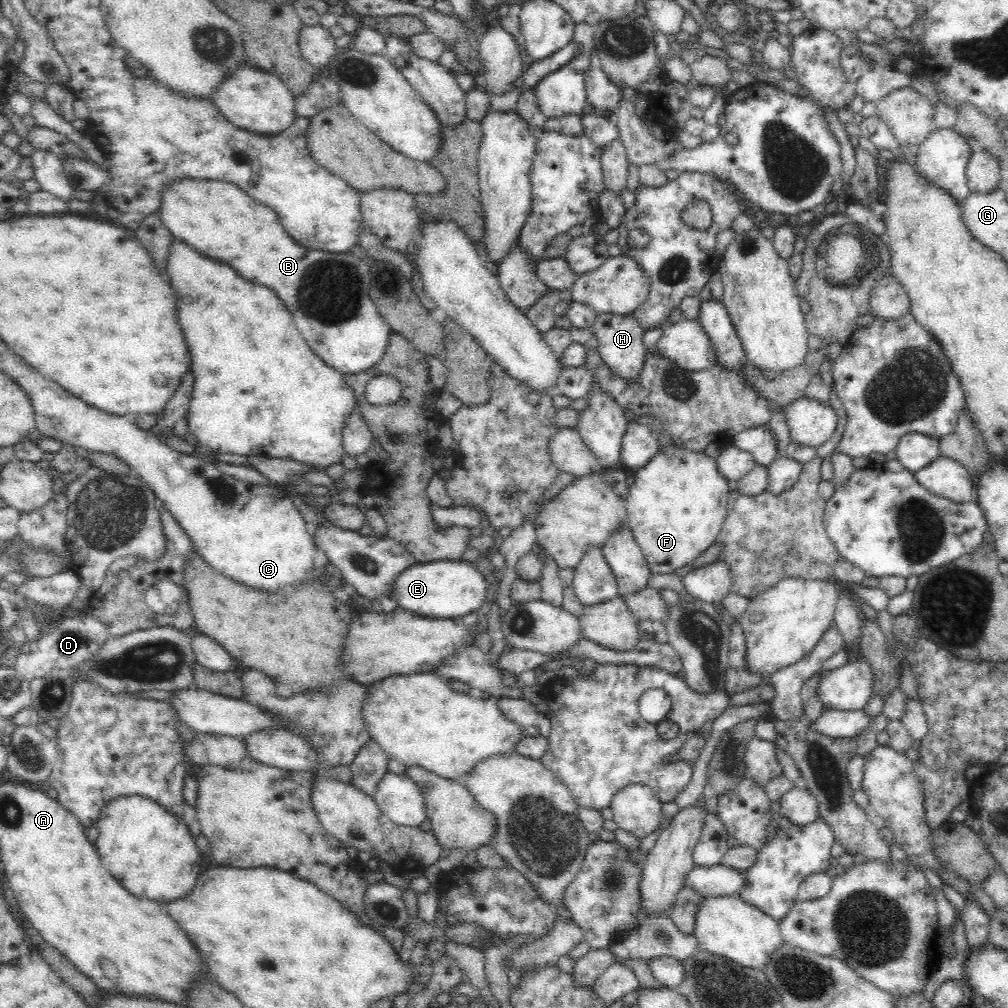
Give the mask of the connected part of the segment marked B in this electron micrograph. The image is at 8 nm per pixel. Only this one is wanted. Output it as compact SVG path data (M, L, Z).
M180 180L180 182L174 182L172 186L168 186L164 192L162 192L162 204L157 210L159 212L160 220L164 223L164 226L170 231L170 234L174 239L184 242L185 245L192 247L196 250L197 254L206 256L211 260L216 260L221 264L230 266L240 277L250 281L252 283L258 283L262 286L268 287L268 289L274 291L284 306L290 311L296 328L300 331L300 334L307 340L309 347L314 351L316 356L319 356L328 366L334 368L338 372L345 374L356 374L364 372L376 366L382 360L386 348L388 348L389 338L392 330L389 326L386 326L383 316L380 315L376 305L372 302L372 298L368 296L370 292L370 266L363 262L360 257L354 256L354 254L344 252L344 254L322 252L321 250L311 249L308 247L302 247L298 244L285 230L276 213L272 209L258 203L253 200L248 194L245 194L238 186L232 185L230 182L219 182L218 180Z

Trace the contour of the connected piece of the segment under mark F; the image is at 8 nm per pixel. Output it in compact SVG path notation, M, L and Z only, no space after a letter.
M659 443L656 454L635 473L624 500L629 528L653 573L673 573L714 542L727 515L730 491L714 457L702 450Z

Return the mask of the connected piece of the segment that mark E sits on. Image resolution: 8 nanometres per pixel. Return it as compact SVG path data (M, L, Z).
M444 559L416 562L403 570L389 592L399 608L429 618L461 618L480 610L487 598L487 582L472 561Z

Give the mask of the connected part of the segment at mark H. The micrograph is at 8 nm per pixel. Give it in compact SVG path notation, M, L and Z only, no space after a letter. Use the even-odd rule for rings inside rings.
M597 313L590 329L593 334L593 345L610 370L626 380L636 380L640 376L640 370L644 364L644 352L646 352L647 346L643 343L646 328L640 326L634 313Z

